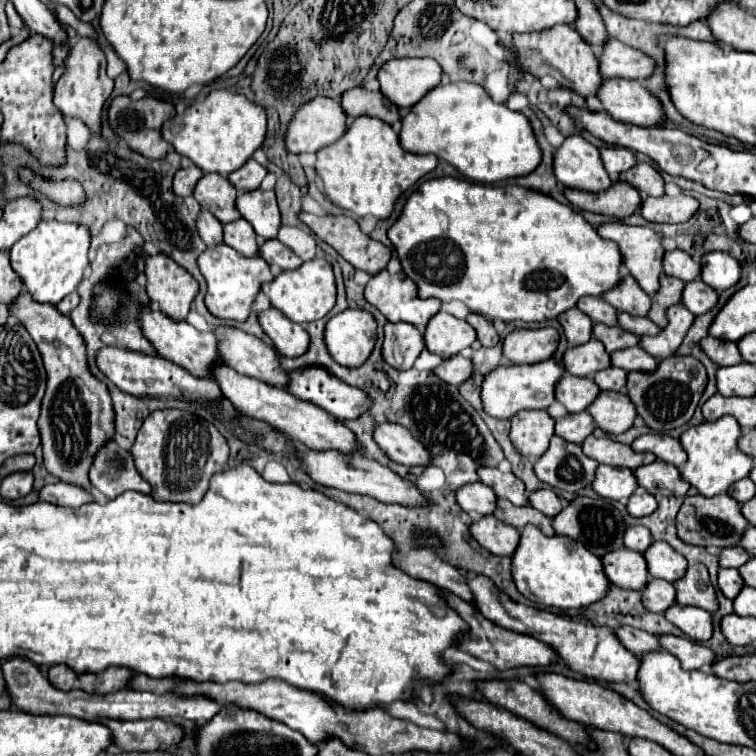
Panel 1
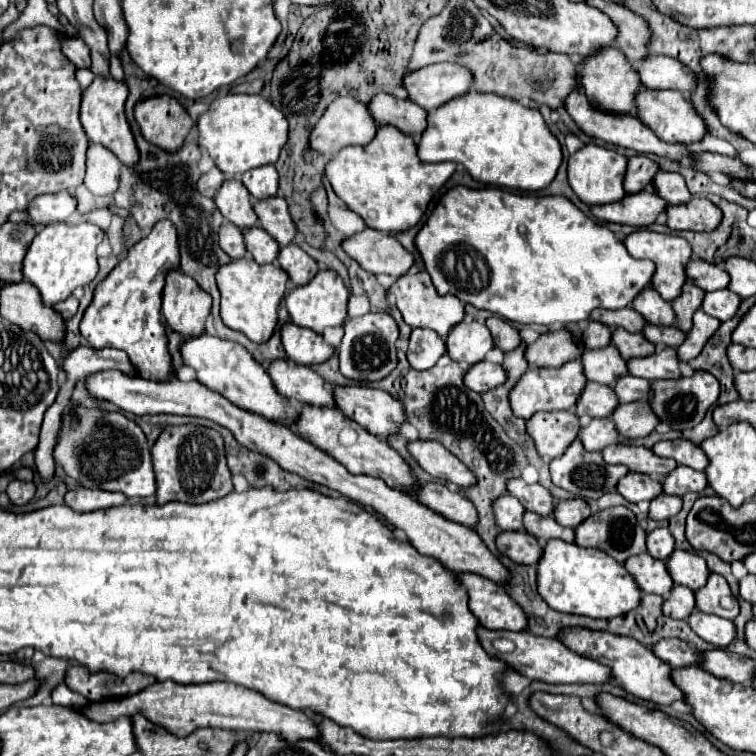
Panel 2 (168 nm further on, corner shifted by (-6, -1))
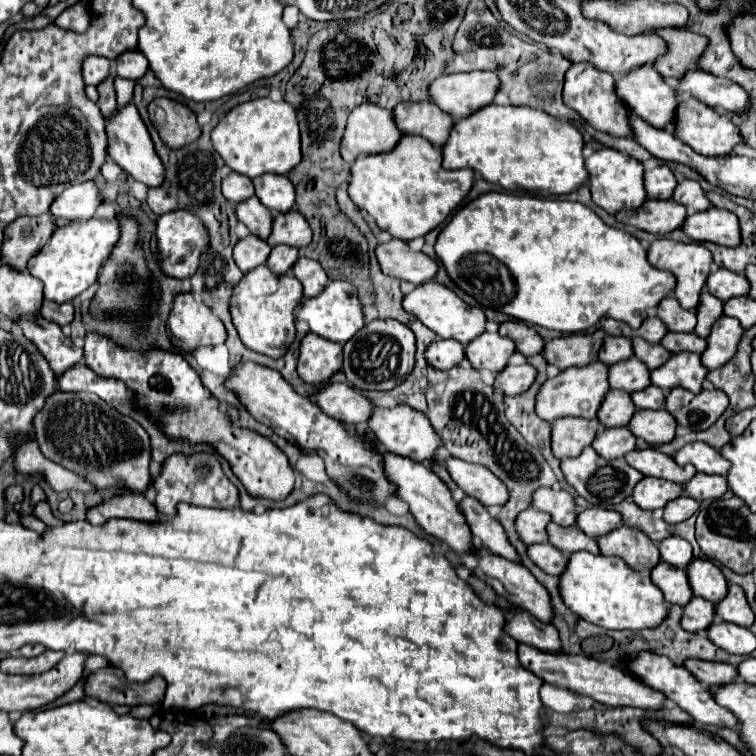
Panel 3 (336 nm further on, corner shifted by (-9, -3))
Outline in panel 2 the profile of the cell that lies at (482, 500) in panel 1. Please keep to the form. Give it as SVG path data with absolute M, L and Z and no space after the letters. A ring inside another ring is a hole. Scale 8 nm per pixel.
M505 494L505 498L497 500L495 508L495 522L501 530L523 530L523 514L525 508L515 496Z

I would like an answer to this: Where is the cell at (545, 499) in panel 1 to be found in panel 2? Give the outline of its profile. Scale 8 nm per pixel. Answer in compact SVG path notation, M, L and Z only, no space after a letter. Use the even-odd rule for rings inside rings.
M575 498L575 500L565 500L557 506L555 510L555 520L561 524L561 526L569 526L569 528L575 528L579 526L581 522L585 522L589 516L591 516L591 508L589 504L583 500L583 498Z

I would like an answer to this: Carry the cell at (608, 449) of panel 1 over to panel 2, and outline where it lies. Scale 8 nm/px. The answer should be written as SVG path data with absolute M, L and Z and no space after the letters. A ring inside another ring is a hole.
M617 444L603 450L603 458L609 464L623 464L631 472L641 472L649 476L667 476L677 468L677 462L671 458L661 458L653 450L635 444Z

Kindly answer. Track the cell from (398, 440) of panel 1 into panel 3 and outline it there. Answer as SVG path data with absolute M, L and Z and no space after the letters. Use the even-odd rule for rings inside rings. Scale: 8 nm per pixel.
M448 456L442 460L450 478L472 498L480 500L484 506L502 506L508 500L506 486L484 466L470 464L460 458Z

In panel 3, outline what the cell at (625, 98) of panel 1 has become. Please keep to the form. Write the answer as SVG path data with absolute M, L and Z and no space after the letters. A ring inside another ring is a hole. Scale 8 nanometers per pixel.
M688 98L678 104L672 130L674 130L676 138L680 138L694 152L704 154L704 156L730 154L736 144L742 144L742 136L738 132L738 126L732 122L732 118L728 114L726 116L716 114L712 108L708 108L706 104L700 104L696 98Z

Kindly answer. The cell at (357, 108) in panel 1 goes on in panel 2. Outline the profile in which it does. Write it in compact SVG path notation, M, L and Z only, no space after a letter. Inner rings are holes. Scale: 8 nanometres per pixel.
M377 94L369 104L369 110L381 126L395 126L409 136L419 138L427 128L427 112L411 100L399 100L391 94Z

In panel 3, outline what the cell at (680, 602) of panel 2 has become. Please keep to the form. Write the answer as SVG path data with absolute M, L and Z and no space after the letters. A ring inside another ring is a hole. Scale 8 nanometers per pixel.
M694 596L686 606L684 606L684 612L682 612L682 628L688 630L688 632L696 632L696 630L704 630L712 624L714 620L714 604L700 598L700 596Z

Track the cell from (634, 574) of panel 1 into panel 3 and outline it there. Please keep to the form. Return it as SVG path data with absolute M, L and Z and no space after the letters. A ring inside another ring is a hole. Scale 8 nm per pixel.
M660 562L656 568L652 568L650 578L662 590L668 604L684 606L692 598L692 588L688 584L684 568L672 568L670 564Z

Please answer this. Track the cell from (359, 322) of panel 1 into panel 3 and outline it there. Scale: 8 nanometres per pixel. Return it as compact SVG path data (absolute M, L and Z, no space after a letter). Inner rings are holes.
M372 320L344 344L344 366L348 382L360 390L392 390L414 368L414 334L398 320Z

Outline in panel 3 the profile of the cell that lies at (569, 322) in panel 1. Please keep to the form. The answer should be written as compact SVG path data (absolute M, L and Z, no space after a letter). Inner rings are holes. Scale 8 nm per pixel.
M606 336L600 348L600 362L612 364L618 360L626 360L632 356L632 342L624 336Z

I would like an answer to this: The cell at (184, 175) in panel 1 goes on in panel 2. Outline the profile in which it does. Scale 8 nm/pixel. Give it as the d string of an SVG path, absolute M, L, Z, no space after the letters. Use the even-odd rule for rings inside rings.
M213 168L211 172L201 176L201 182L197 182L197 190L201 190L201 194L207 194L209 198L215 198L215 194L223 182L225 182L223 172L219 168Z

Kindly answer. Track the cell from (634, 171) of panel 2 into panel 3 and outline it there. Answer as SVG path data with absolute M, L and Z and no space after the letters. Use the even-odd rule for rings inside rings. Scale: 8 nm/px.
M666 164L646 170L644 174L644 190L648 192L648 198L668 200L674 186L676 186L676 176Z

